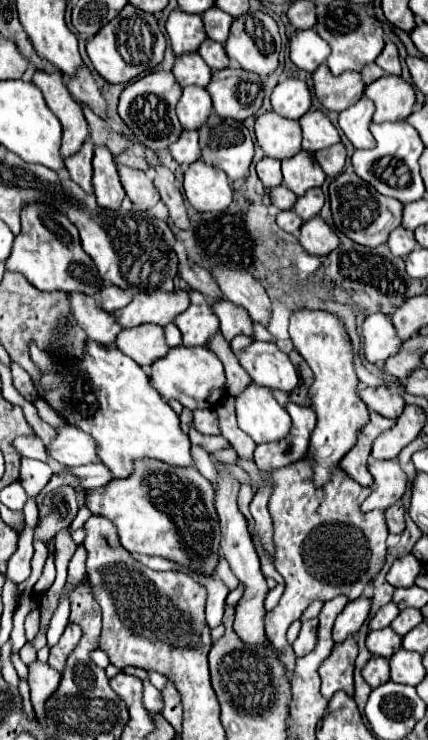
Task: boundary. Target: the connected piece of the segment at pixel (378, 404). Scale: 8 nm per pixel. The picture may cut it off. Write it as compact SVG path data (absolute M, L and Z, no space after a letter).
M386 386L364 388L364 390L360 390L360 398L364 400L364 404L370 410L374 410L386 418L398 418L406 406L402 396L398 392L392 392Z

